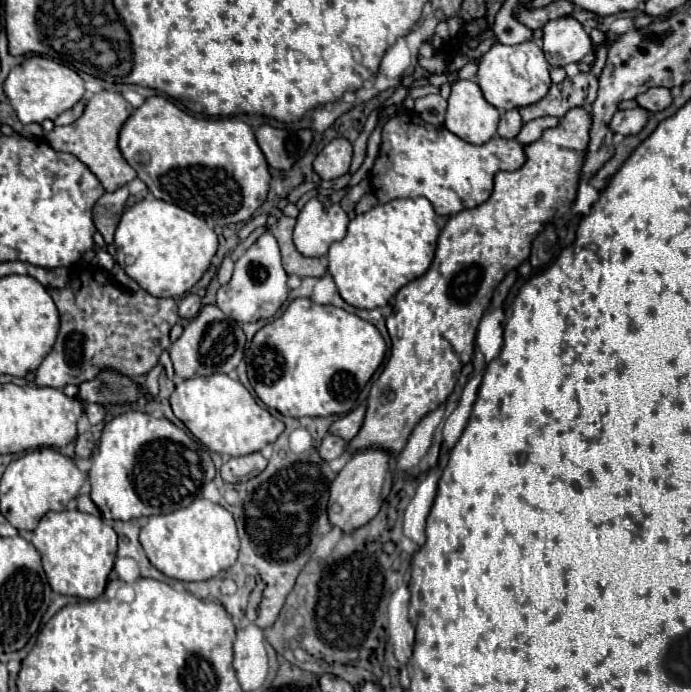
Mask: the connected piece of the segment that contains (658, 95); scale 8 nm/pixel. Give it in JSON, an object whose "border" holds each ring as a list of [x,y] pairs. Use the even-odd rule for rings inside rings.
{"border":[[[649,88],[647,92],[639,94],[637,98],[637,106],[645,108],[647,112],[661,112],[671,104],[671,92],[667,88]]]}

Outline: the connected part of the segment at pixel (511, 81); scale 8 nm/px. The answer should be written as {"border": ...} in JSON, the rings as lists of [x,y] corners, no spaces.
{"border":[[[523,42],[517,46],[493,44],[479,62],[477,84],[485,100],[501,112],[525,108],[527,104],[535,104],[535,100],[541,100],[547,94],[547,88],[551,88],[549,64],[543,56],[543,50],[537,48],[535,42]]]}

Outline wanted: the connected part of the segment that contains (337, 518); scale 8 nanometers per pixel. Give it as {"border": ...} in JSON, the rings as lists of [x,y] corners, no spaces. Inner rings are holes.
{"border":[[[363,450],[353,454],[345,464],[345,468],[331,482],[331,496],[327,506],[331,526],[337,526],[347,534],[371,522],[381,510],[385,498],[389,496],[393,466],[395,466],[395,458],[383,450]]]}

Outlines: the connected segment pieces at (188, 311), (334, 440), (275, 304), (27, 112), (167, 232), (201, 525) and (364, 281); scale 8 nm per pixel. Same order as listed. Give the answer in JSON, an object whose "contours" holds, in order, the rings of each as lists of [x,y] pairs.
{"contours":[[[[189,294],[179,302],[179,318],[193,320],[201,310],[201,298],[197,294]]],[[[327,434],[319,446],[319,456],[329,462],[333,458],[339,458],[341,454],[345,452],[345,440],[339,438],[339,436],[333,436],[333,434]]],[[[265,232],[257,242],[235,262],[233,278],[227,286],[217,290],[217,306],[237,322],[257,322],[261,318],[271,318],[289,294],[287,274],[281,266],[281,254],[277,240],[271,232]]],[[[31,56],[23,64],[13,68],[11,74],[7,76],[3,88],[5,88],[5,94],[11,102],[11,106],[15,108],[17,118],[23,124],[31,124],[31,122],[41,124],[45,118],[55,120],[59,114],[63,114],[75,102],[79,102],[85,94],[83,80],[75,70],[71,70],[51,58],[41,58],[41,56]]],[[[141,200],[125,210],[115,230],[115,260],[151,296],[179,298],[191,290],[211,266],[217,252],[217,234],[195,214],[163,202]]],[[[195,498],[191,506],[171,514],[151,516],[141,528],[139,542],[155,568],[181,582],[203,582],[219,576],[235,564],[239,552],[239,536],[231,512],[205,498]]],[[[397,198],[391,200],[387,204],[377,204],[375,208],[371,208],[365,214],[355,216],[349,222],[347,228],[347,236],[335,244],[331,244],[329,248],[329,274],[333,276],[339,296],[355,306],[355,308],[379,308],[385,306],[389,302],[389,298],[393,298],[397,294],[399,288],[403,288],[405,284],[409,284],[411,280],[419,278],[423,272],[427,272],[427,268],[433,262],[435,256],[435,248],[437,248],[437,238],[439,238],[439,224],[437,224],[437,214],[431,206],[431,202],[427,198]]]]}

